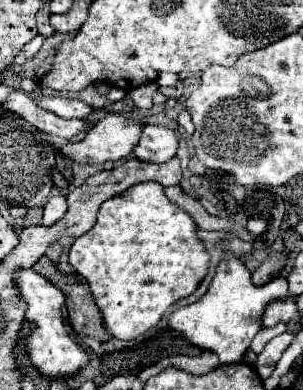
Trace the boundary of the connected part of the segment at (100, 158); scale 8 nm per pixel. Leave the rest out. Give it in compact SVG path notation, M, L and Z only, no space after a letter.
M106 115L86 133L82 141L66 143L60 147L60 153L80 165L116 163L132 153L142 127L142 121L130 121L122 115Z

